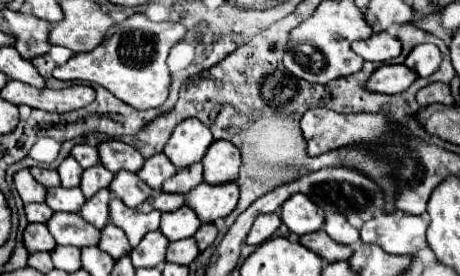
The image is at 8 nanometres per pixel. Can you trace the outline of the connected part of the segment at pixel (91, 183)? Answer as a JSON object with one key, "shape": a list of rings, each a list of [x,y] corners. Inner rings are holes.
{"shape":[[[97,164],[93,168],[87,168],[83,172],[81,178],[81,190],[85,194],[85,198],[91,198],[93,194],[97,194],[97,190],[109,188],[109,182],[113,180],[113,172],[109,172],[103,164]]]}

